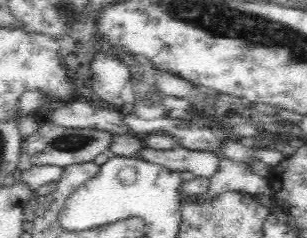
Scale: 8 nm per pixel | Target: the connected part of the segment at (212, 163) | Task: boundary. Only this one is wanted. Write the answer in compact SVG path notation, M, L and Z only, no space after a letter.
M146 145L140 158L173 171L189 171L195 178L210 178L217 171L219 163L219 158L209 151L191 151L183 148L161 151Z

